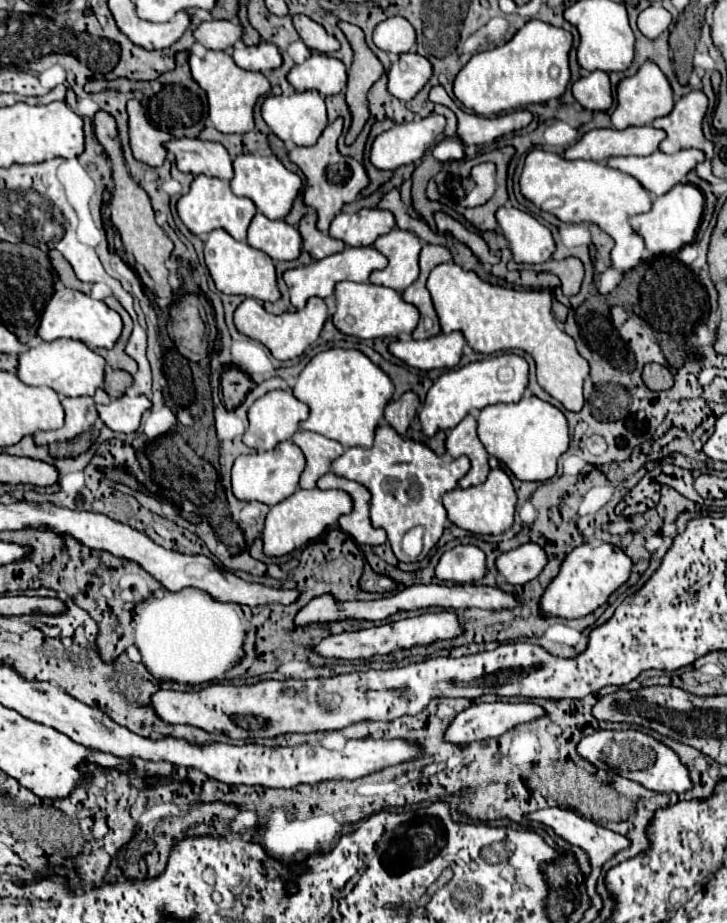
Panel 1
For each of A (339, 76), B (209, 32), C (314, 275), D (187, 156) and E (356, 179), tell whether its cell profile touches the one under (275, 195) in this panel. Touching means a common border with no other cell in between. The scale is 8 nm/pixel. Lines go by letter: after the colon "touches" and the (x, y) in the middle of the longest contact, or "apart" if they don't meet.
A: apart
B: apart
C: apart
D: touches (233, 170)
E: touches (304, 182)

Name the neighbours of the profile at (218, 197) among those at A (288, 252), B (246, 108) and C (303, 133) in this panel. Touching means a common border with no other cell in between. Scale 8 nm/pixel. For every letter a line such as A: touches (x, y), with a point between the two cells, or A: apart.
A: touches (249, 224)
B: apart
C: apart

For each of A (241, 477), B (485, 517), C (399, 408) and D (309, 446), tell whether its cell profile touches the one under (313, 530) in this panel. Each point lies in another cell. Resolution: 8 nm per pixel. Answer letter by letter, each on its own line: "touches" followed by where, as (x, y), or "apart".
A: touches (282, 499)
B: apart
C: apart
D: touches (306, 488)

